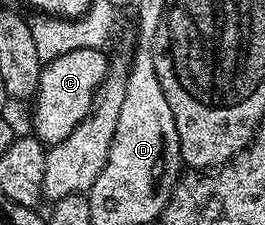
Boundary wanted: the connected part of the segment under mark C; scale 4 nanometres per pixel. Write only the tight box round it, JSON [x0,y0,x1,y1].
[31,49,110,147]

